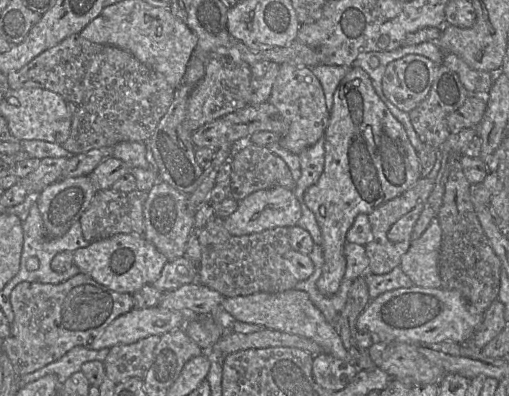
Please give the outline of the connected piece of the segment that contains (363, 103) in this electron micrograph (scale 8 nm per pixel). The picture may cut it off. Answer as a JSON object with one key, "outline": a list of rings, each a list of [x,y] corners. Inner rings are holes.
{"outline":[[[351,66],[335,90],[333,108],[324,137],[324,170],[318,182],[306,190],[304,202],[314,213],[322,234],[324,265],[317,281],[317,289],[329,297],[337,293],[344,277],[346,234],[356,216],[369,215],[376,208],[411,188],[422,176],[417,151],[412,146],[405,128],[378,96],[369,75],[360,67]]]}

